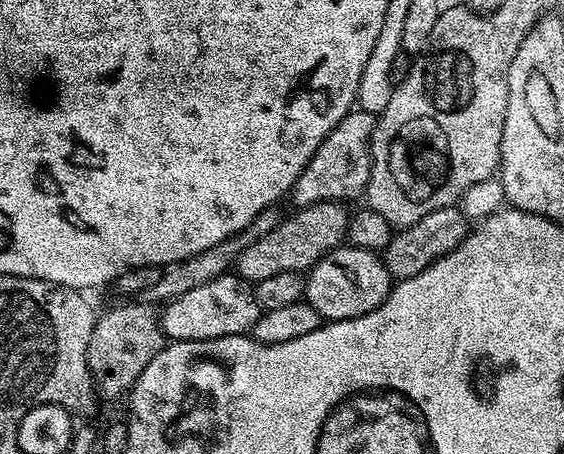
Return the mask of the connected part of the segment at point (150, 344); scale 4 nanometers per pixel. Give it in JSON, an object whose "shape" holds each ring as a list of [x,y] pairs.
{"shape":[[[150,303],[137,304],[118,305],[97,318],[88,342],[87,361],[99,394],[107,393],[110,397],[117,393],[129,394],[144,367],[148,367],[168,343],[162,331],[159,310]]]}

